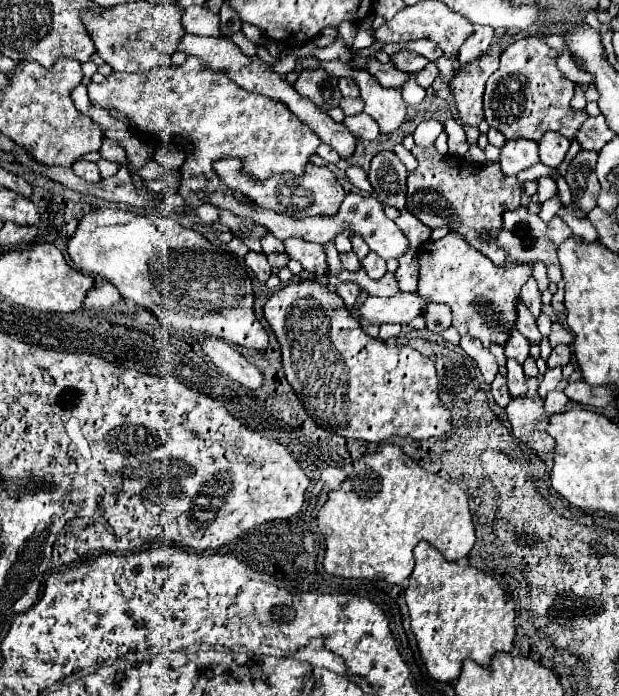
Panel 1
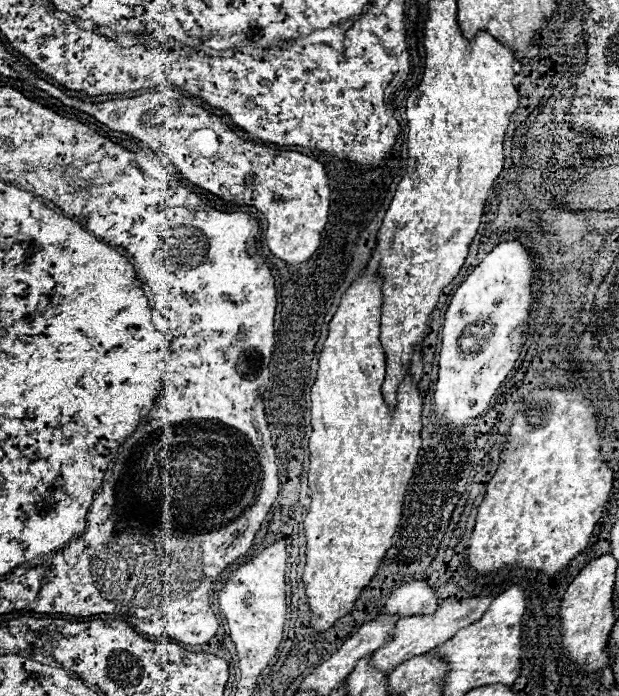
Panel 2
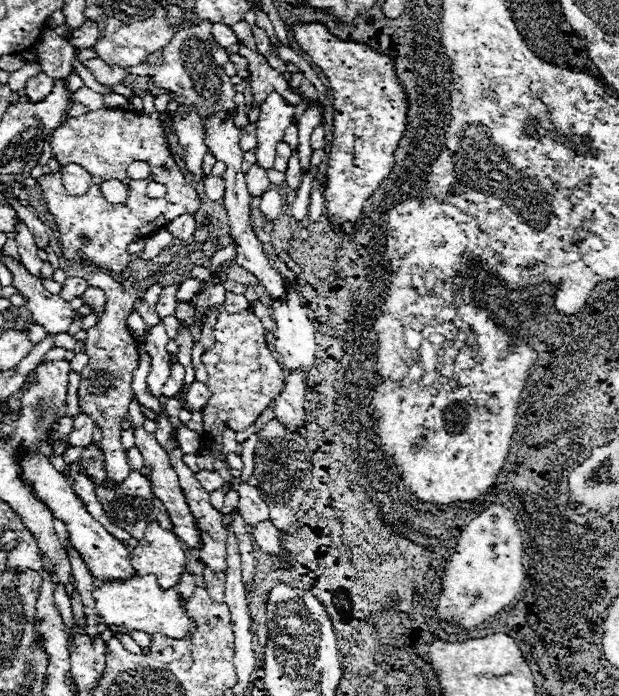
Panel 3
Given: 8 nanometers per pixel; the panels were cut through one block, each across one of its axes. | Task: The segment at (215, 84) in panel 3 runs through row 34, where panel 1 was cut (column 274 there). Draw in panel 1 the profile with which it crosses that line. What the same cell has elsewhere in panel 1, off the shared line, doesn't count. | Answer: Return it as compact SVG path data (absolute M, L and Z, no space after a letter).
M222 158L214 162L214 172L220 176L222 184L230 188L232 192L244 194L248 200L254 204L274 210L278 214L288 214L292 218L308 218L308 216L332 216L340 208L340 202L344 200L346 192L336 180L336 176L326 168L326 166L314 166L308 164L304 174L294 176L294 174L276 174L270 176L268 180L260 182L254 176L242 172L242 160L236 158Z

